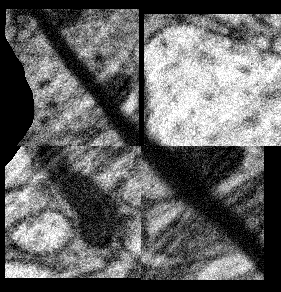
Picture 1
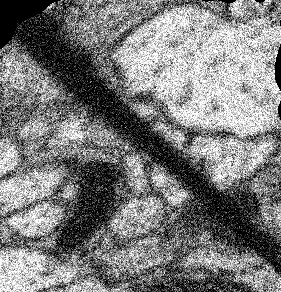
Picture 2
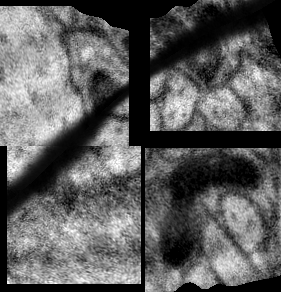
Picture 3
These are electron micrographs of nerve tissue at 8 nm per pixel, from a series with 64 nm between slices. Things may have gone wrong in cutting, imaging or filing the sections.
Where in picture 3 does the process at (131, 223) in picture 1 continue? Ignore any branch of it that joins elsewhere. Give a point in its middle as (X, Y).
(224, 107)

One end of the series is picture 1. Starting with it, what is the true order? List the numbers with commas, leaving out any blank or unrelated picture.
1, 3, 2

